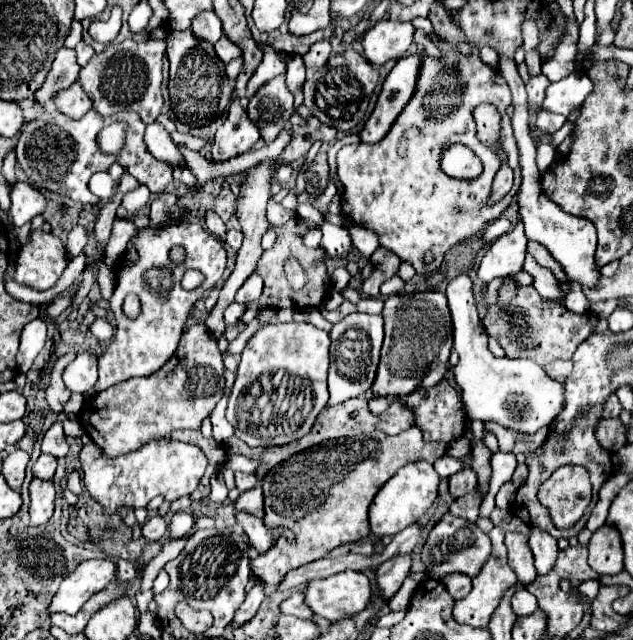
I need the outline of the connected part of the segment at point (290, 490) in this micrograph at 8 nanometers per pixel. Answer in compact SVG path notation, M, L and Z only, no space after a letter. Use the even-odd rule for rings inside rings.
M411 426L397 436L377 432L365 438L327 440L273 466L263 478L265 524L289 528L295 532L295 542L277 540L265 554L251 560L253 574L267 586L277 586L285 572L323 558L341 544L365 538L369 534L367 508L379 488L401 466L415 460L435 462L445 448L445 442L425 442L421 430Z

